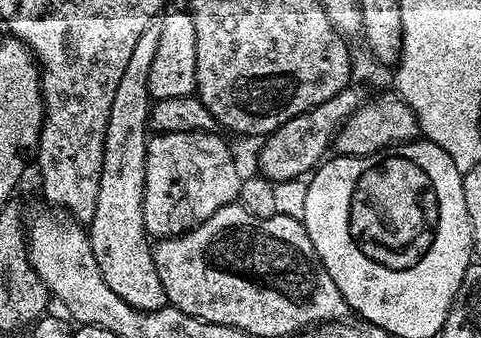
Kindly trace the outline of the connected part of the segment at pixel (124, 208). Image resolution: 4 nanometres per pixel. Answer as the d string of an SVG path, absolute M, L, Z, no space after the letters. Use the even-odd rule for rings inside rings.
M161 25L144 28L136 44L120 85L112 99L112 112L108 112L108 128L104 132L104 164L100 172L100 192L96 196L96 212L88 223L92 244L92 256L100 264L104 284L137 310L159 310L167 305L164 284L160 284L160 272L156 272L156 260L151 239L144 224L144 180L146 179L146 144L150 125L152 99L148 88L148 72L152 72L152 60L156 60L156 48L160 48Z

